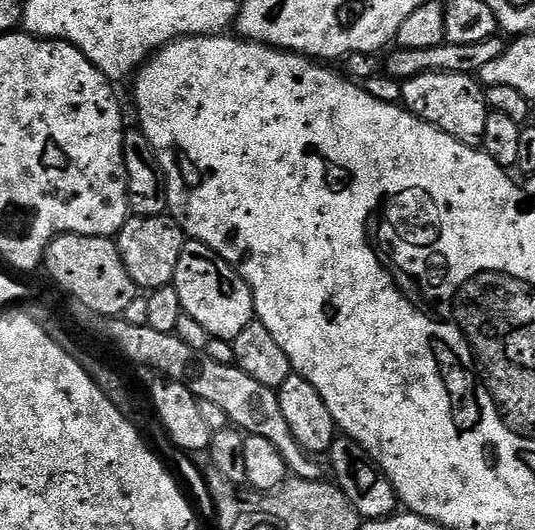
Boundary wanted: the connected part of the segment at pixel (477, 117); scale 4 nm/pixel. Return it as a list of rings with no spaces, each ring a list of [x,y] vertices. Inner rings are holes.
[[[428,72],[404,81],[401,104],[423,122],[451,134],[451,138],[459,142],[474,146],[480,145],[490,113],[485,88],[472,75],[454,72]]]

